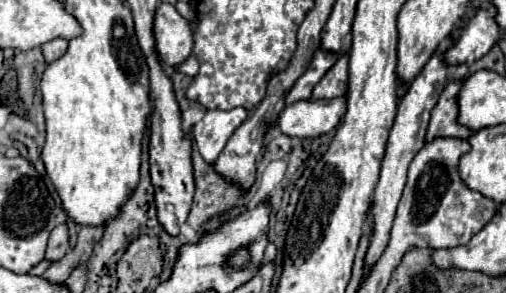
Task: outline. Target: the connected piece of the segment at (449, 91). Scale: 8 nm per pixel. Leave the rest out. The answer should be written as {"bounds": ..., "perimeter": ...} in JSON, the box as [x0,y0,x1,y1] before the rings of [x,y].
{"bounds":[427,79,475,143],"perimeter":[[[451,79],[447,87],[443,89],[437,105],[431,111],[431,121],[427,129],[427,143],[435,137],[469,137],[475,131],[467,129],[457,123],[457,93],[459,93],[461,81]]]}

